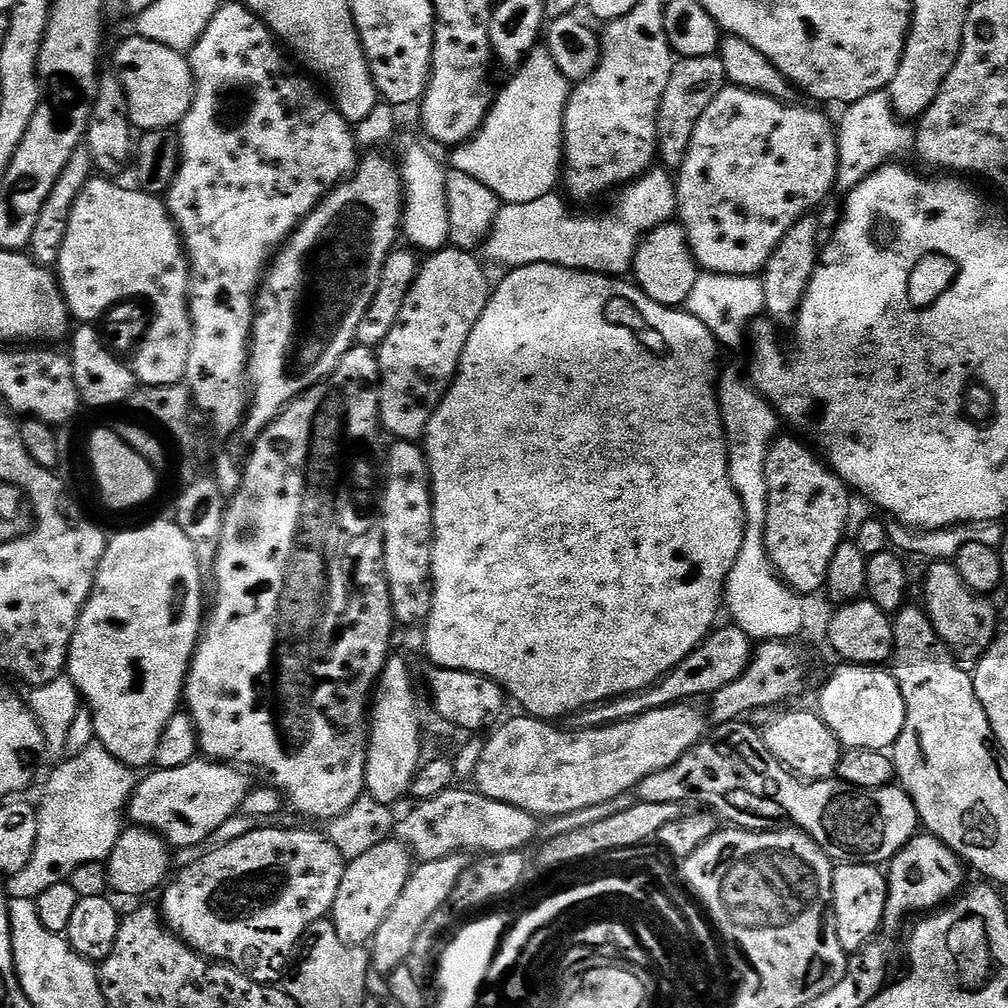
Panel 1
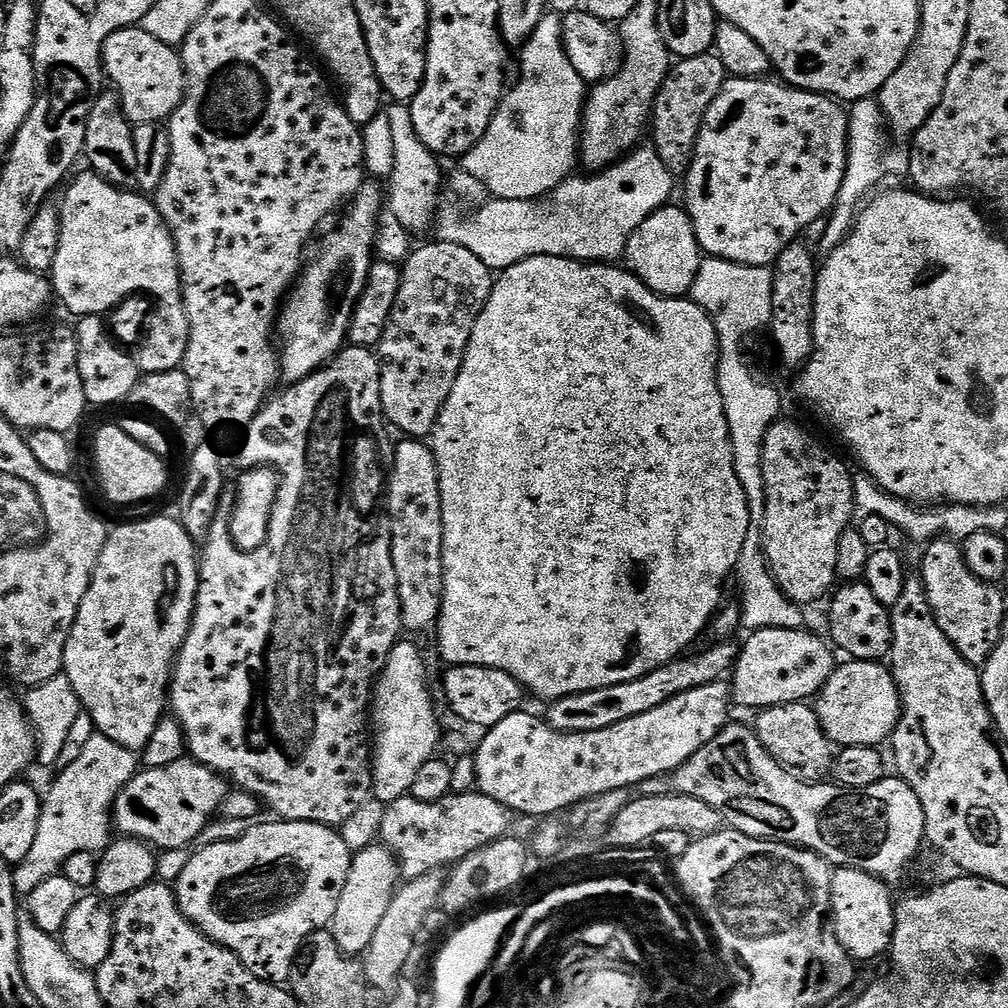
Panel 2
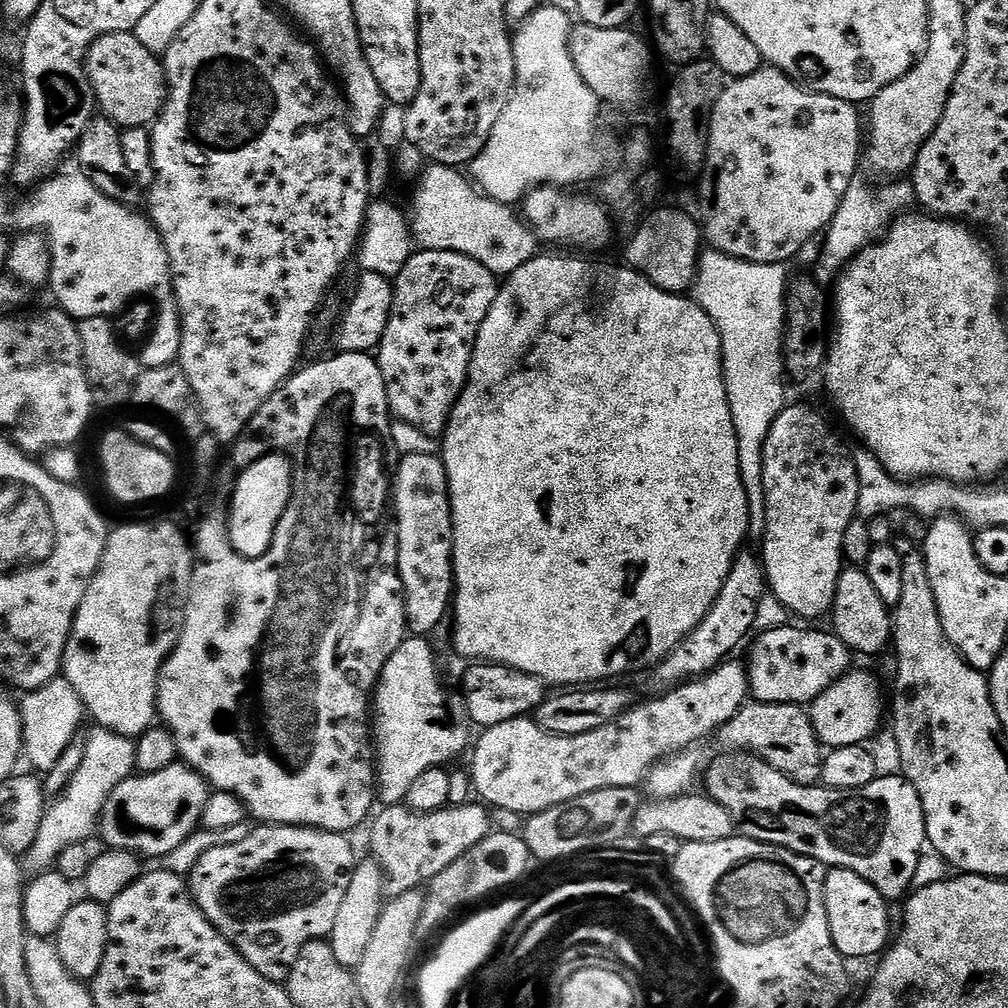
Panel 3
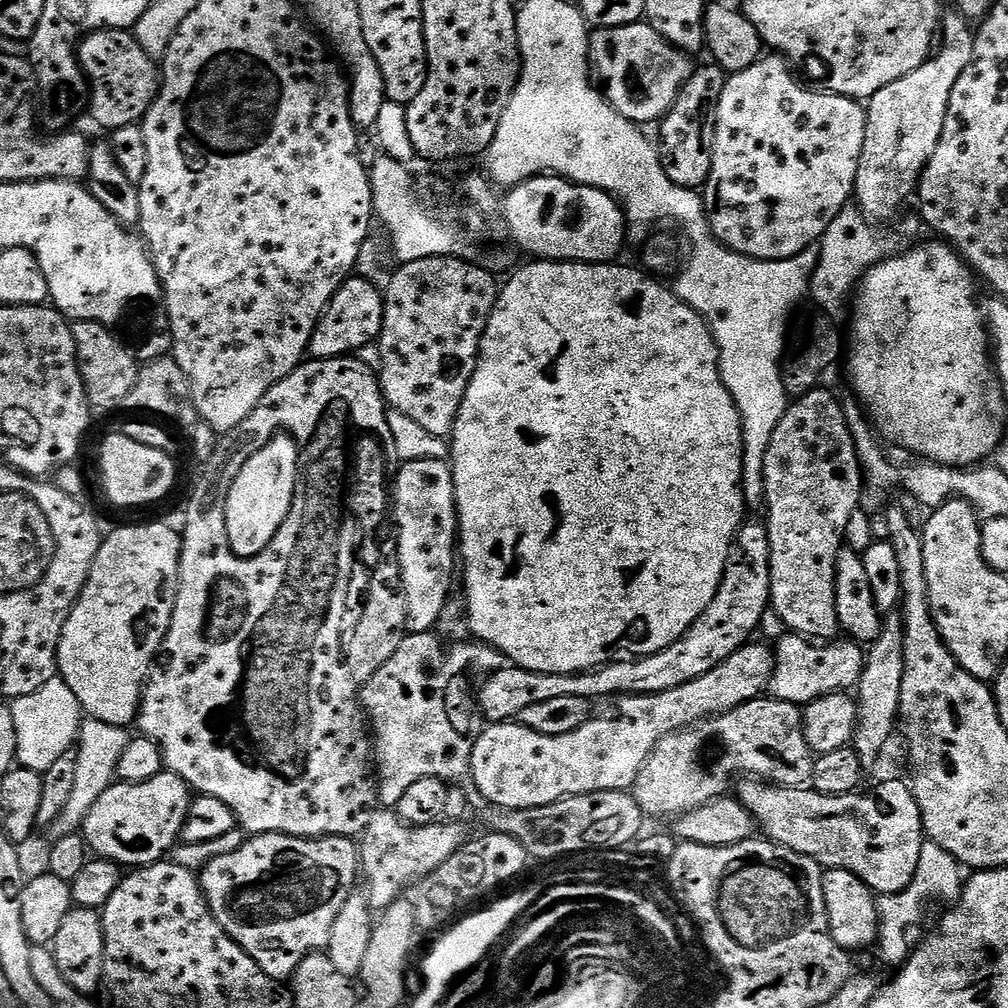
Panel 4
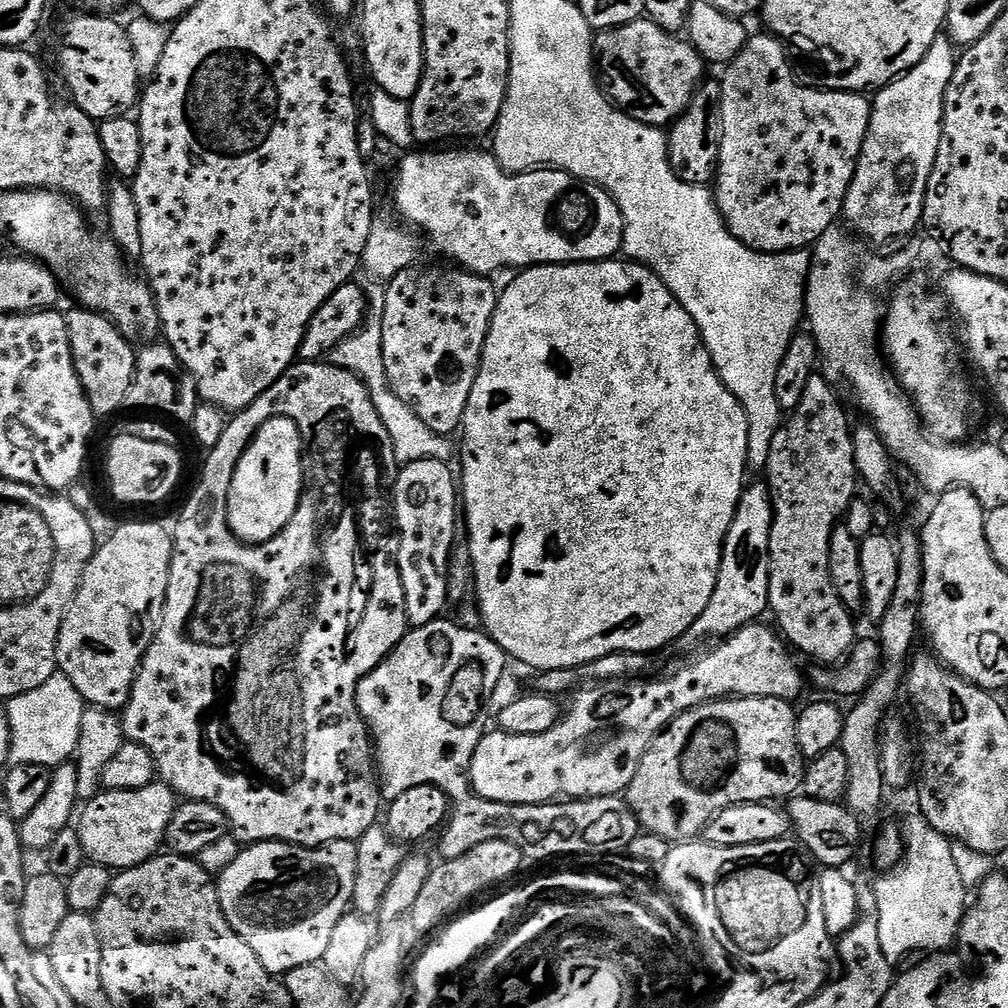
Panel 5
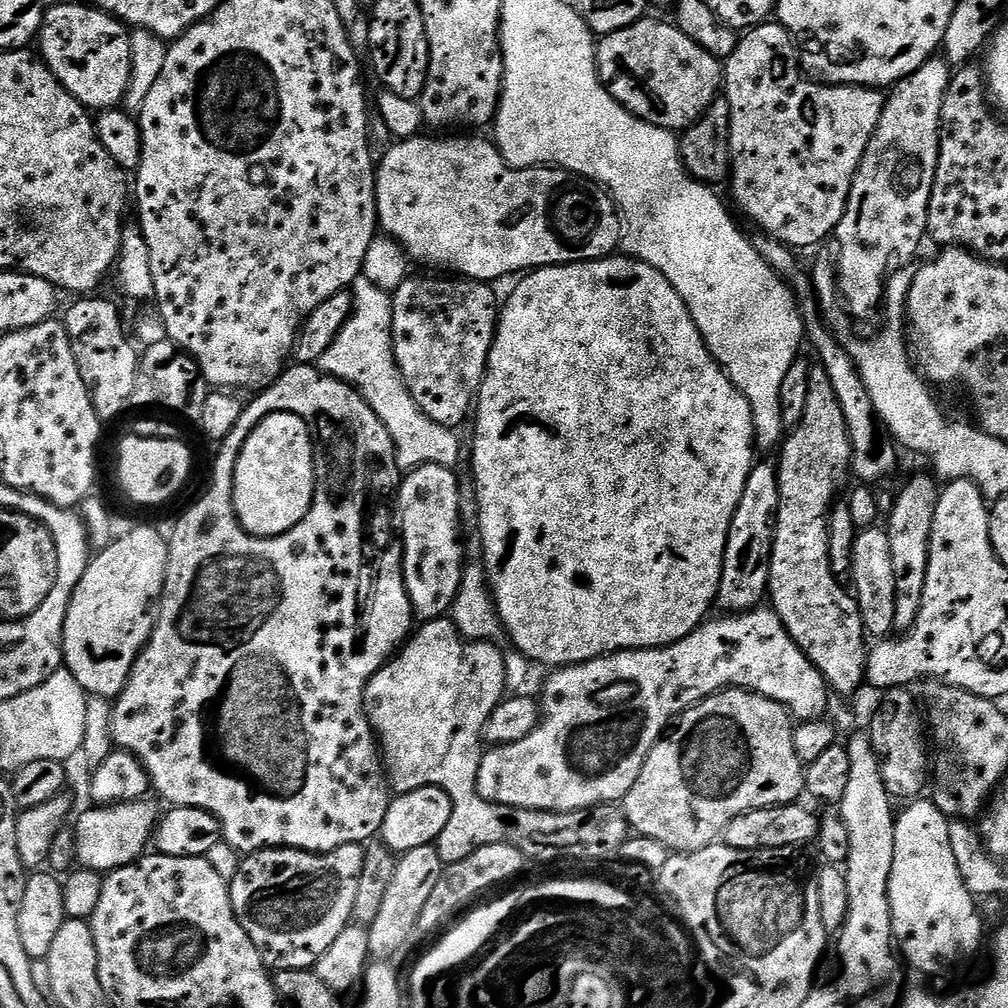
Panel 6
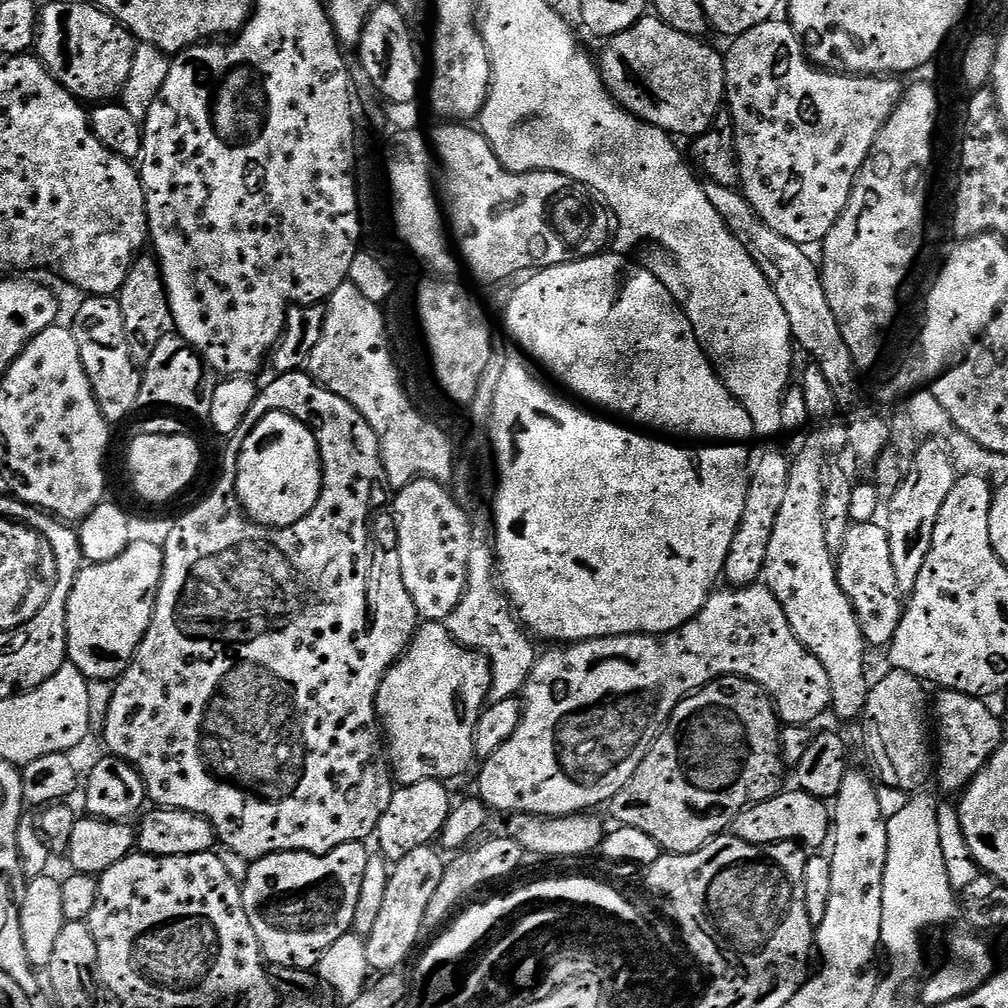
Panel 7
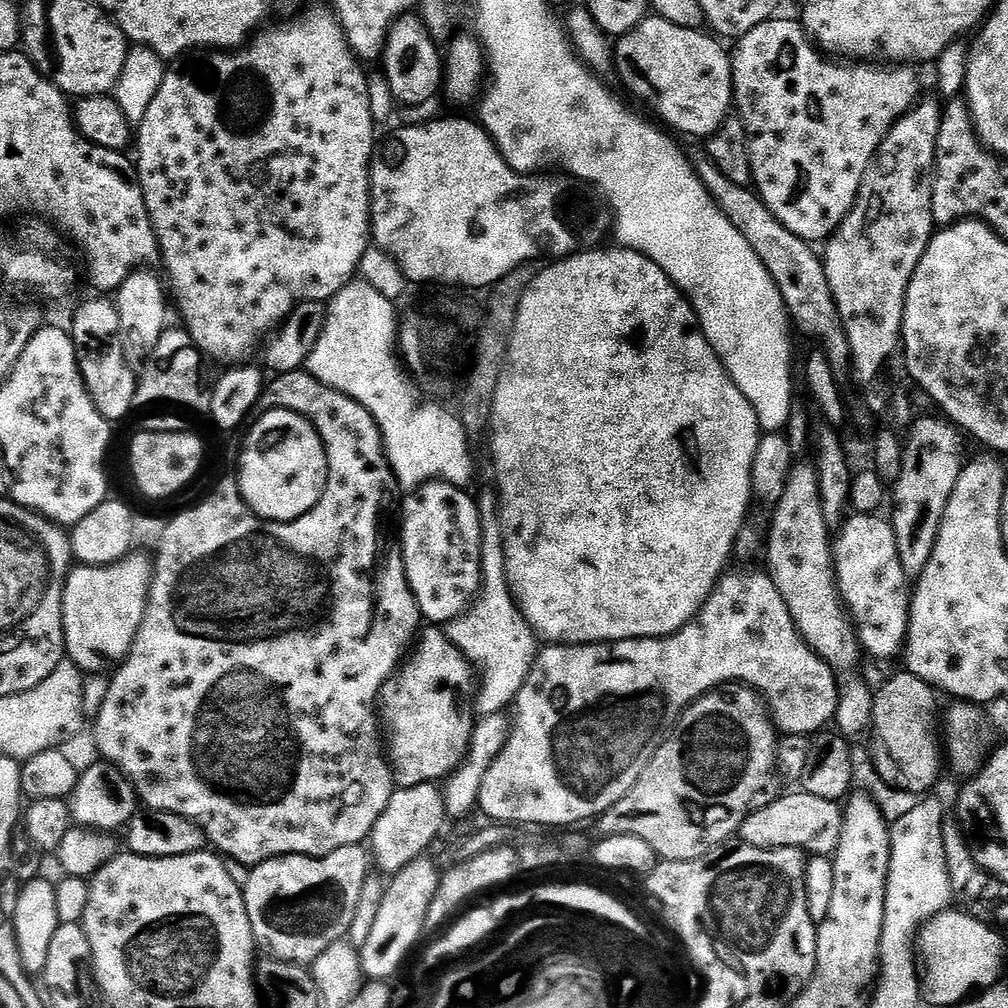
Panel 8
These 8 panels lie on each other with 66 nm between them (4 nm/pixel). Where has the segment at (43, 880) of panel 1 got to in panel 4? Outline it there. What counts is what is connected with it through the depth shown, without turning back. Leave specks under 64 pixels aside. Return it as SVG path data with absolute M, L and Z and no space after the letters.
M91 718L80 721L80 734L78 747L75 749L77 758L77 772L74 774L74 790L70 793L70 800L62 810L61 816L51 825L50 832L53 837L61 837L75 833L90 814L90 806L106 794L111 784L117 783L116 771L122 754L126 751L130 739L128 728L110 726L110 722L98 722Z

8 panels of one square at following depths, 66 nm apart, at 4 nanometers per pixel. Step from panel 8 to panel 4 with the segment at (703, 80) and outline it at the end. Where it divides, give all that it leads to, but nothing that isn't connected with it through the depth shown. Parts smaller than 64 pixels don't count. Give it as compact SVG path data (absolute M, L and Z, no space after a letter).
M647 22L598 28L588 37L588 62L602 85L604 97L618 114L641 126L655 125L671 110L682 86L693 74L692 60L689 53L666 42Z

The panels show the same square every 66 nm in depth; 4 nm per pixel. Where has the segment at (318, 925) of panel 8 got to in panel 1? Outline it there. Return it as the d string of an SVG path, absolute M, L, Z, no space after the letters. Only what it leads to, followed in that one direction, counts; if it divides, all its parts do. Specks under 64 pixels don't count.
M256 826L252 832L246 834L228 845L222 845L205 851L205 856L197 858L193 864L188 864L174 879L163 889L164 904L162 903L162 919L170 931L179 936L184 943L189 944L195 952L212 962L223 962L236 968L239 972L247 972L254 982L259 984L275 985L276 980L285 975L294 953L297 951L301 938L314 922L325 919L334 906L334 898L338 898L338 886L342 886L342 874L346 867L344 856L339 852L339 847L328 838L323 831L311 832L308 828L268 828L272 826Z

